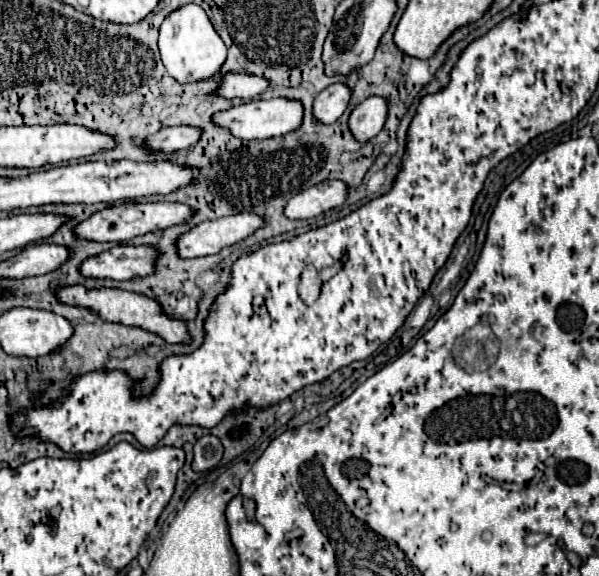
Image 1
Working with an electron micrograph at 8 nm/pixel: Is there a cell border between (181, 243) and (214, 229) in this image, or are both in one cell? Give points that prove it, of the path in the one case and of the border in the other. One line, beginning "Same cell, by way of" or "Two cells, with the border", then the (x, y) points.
Same cell, by way of (197, 237)

